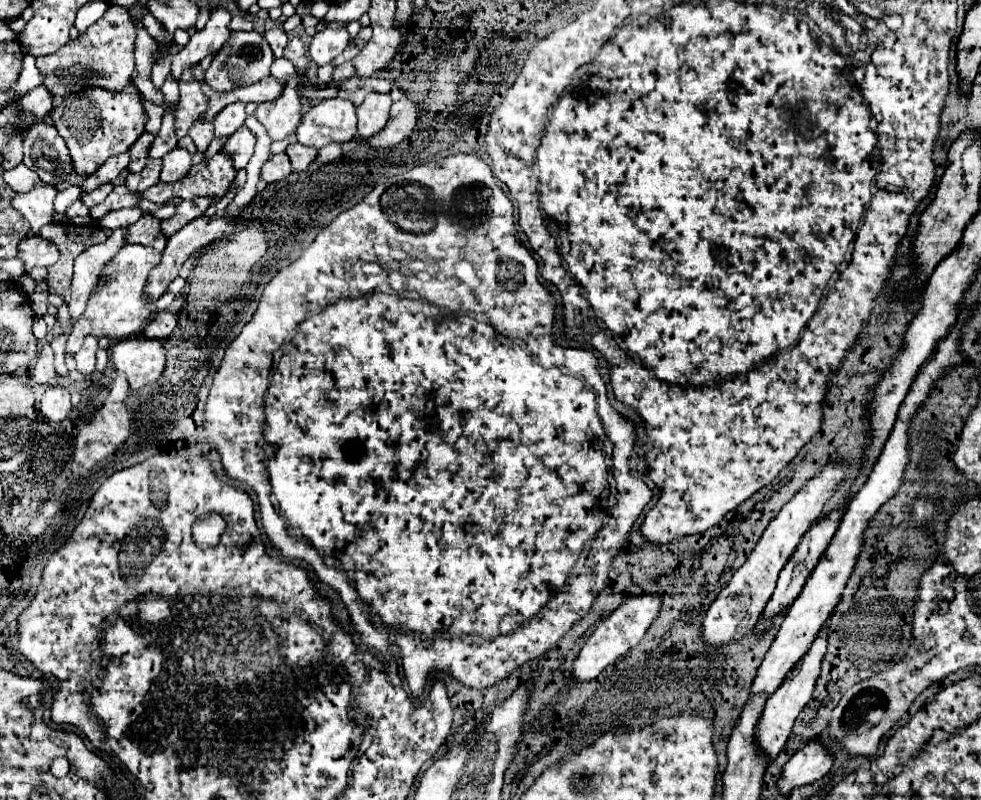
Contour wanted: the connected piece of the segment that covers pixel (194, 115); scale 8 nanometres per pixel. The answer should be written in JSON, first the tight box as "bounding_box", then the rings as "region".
{"bounding_box":[175,71,207,139],"region":[[[185,71],[185,75],[181,75],[181,79],[179,79],[179,91],[181,91],[181,99],[177,103],[177,113],[175,113],[177,139],[185,137],[189,133],[189,127],[207,109],[205,95],[203,95],[199,83],[195,83],[195,79],[191,79],[189,71]]]}

